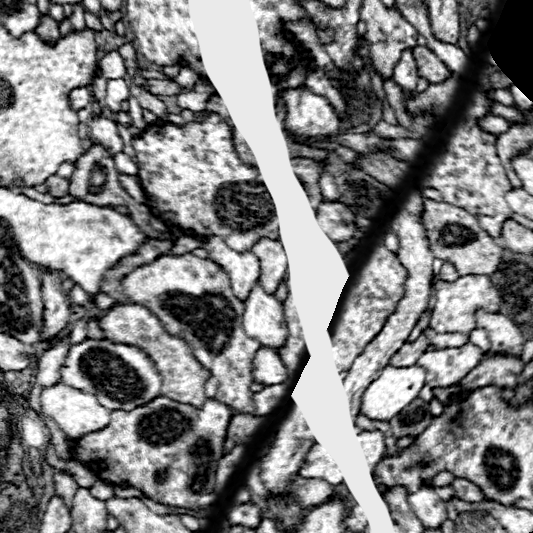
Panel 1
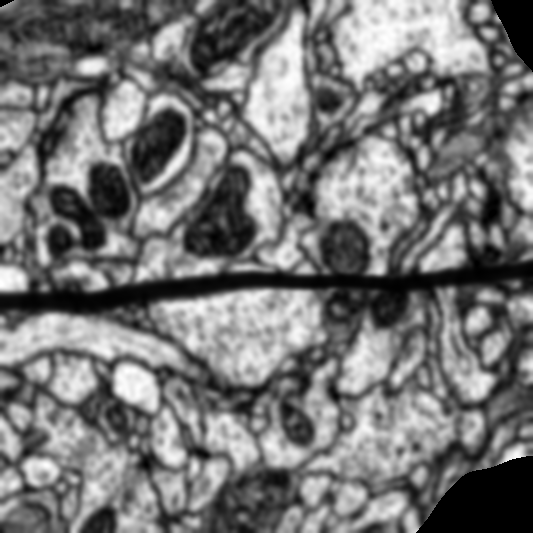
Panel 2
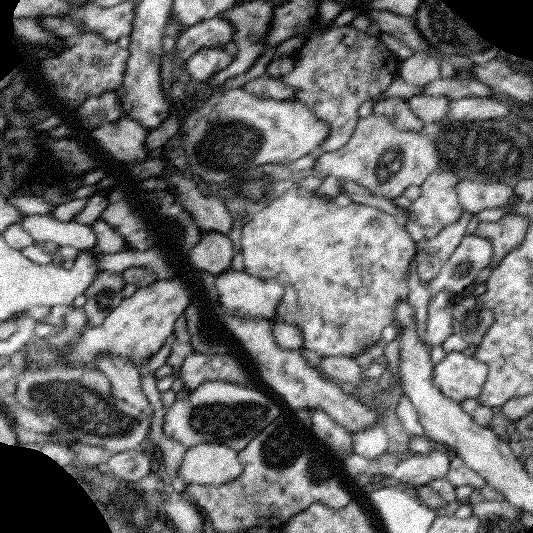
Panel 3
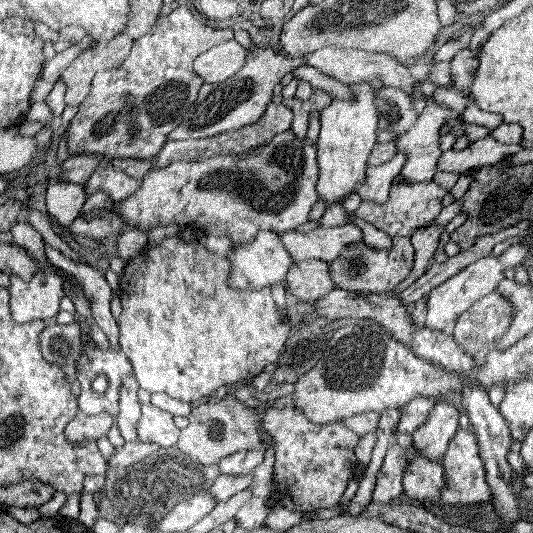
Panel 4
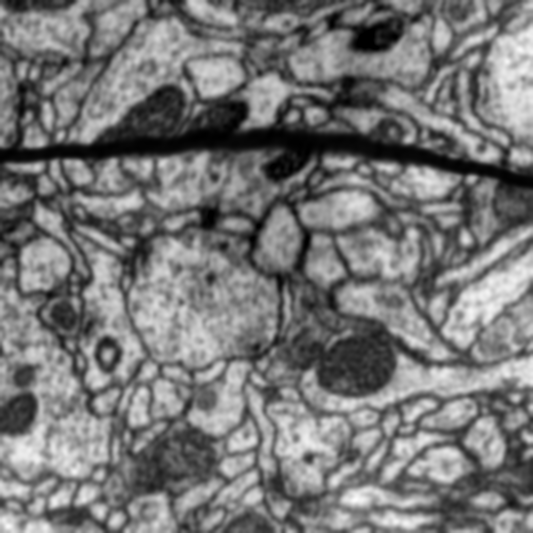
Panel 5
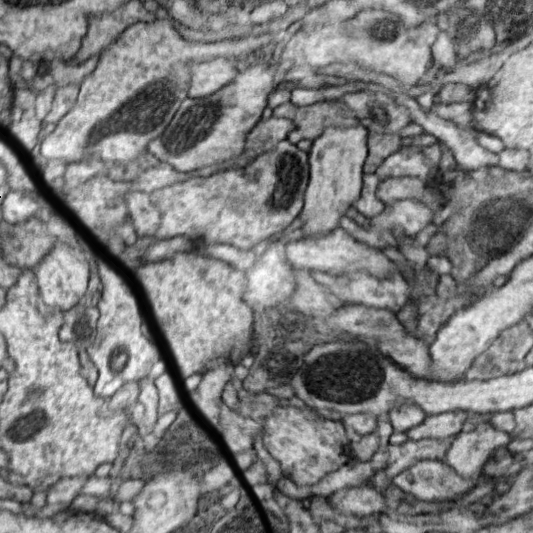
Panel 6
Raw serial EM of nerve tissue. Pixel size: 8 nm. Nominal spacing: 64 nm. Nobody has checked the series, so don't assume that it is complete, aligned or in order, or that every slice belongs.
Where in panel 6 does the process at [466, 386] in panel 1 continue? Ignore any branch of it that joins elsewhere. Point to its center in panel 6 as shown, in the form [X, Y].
[127, 394]

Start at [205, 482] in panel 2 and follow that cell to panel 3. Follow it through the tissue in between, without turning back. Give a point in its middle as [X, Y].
[476, 196]

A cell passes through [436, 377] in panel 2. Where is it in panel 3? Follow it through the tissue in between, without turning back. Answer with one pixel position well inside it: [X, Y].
[289, 47]

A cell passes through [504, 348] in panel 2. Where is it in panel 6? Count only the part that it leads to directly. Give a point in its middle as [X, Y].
[439, 427]

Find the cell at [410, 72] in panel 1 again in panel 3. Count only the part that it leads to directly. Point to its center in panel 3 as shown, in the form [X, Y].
[203, 65]

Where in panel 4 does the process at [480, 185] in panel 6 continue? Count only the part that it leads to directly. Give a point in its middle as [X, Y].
[500, 198]

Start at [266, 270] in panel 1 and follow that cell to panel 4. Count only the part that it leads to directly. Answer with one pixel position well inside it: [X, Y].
[309, 279]

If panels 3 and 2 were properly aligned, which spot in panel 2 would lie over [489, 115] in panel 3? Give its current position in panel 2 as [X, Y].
[280, 527]

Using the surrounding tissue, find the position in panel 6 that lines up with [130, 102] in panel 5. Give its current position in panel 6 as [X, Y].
[120, 98]

